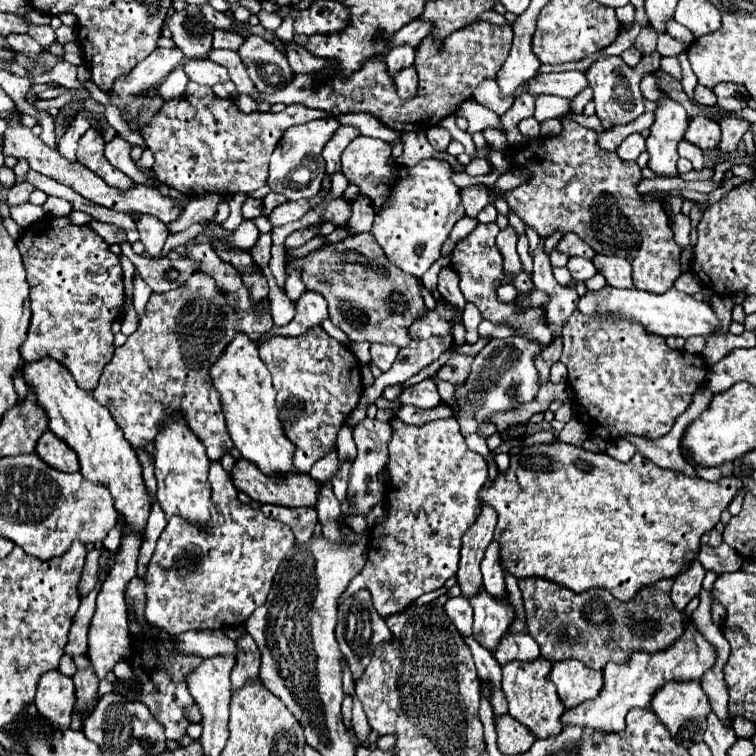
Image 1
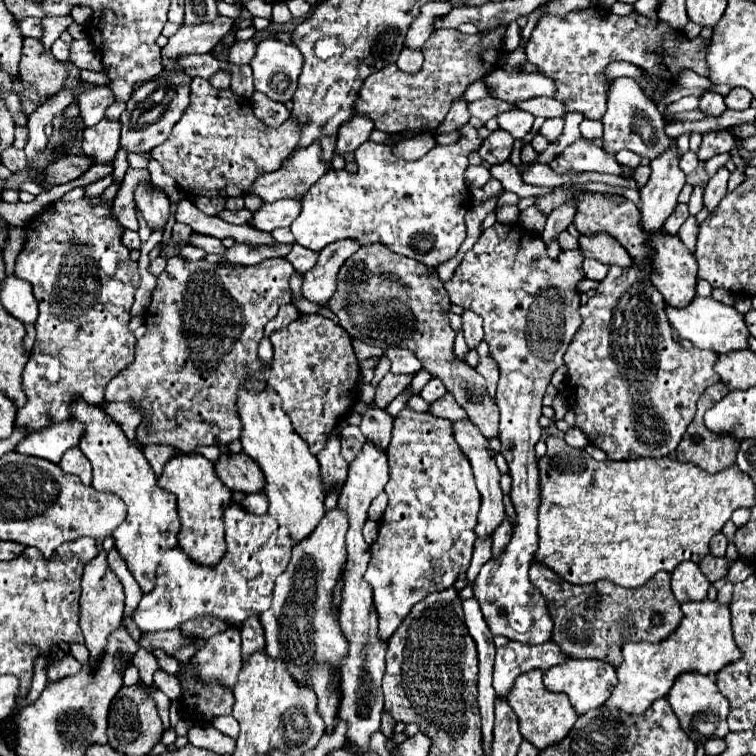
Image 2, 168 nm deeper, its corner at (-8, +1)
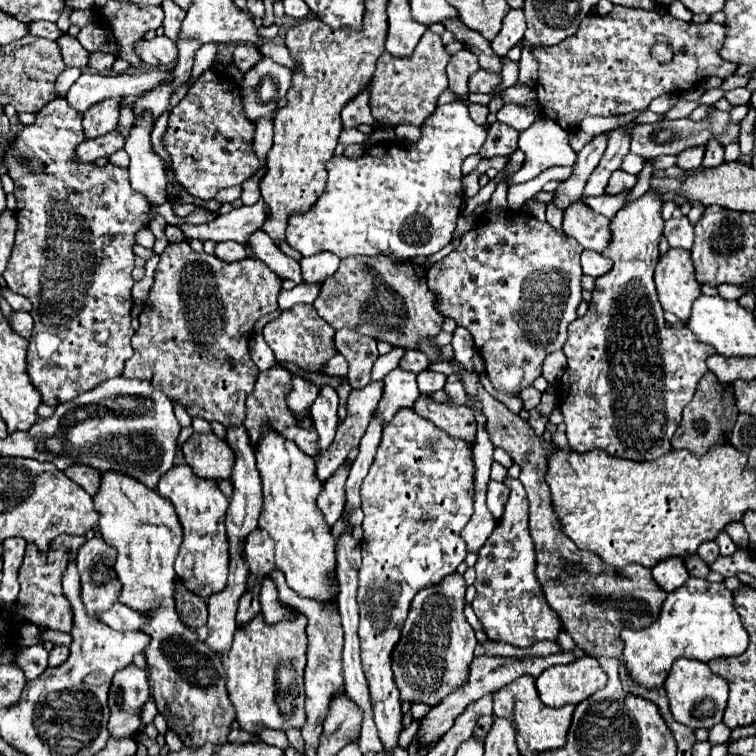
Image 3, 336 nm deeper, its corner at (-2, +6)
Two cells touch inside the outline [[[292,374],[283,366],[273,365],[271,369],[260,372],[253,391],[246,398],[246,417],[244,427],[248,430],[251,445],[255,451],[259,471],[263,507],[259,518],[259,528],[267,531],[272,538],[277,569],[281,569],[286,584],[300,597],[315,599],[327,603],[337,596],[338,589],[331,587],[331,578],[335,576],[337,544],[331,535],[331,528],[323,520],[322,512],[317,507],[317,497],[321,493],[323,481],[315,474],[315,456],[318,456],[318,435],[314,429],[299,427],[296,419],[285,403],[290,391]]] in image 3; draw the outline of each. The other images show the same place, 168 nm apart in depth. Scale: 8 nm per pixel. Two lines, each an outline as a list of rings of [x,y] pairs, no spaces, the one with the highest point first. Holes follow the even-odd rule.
[[[273,365],[271,369],[267,369],[258,374],[258,380],[254,384],[253,391],[246,398],[244,427],[248,430],[251,445],[254,446],[260,436],[261,423],[263,423],[263,420],[267,420],[277,433],[286,437],[289,441],[294,441],[302,449],[302,452],[311,455],[311,457],[315,457],[319,454],[316,430],[299,427],[296,419],[294,419],[294,416],[290,413],[285,403],[286,394],[290,391],[291,376],[292,374],[287,369],[278,365]]]
[[[267,420],[261,423],[260,436],[253,448],[263,492],[263,507],[258,525],[272,538],[277,569],[282,570],[286,584],[297,595],[327,603],[338,594],[338,589],[331,587],[331,578],[336,575],[337,544],[331,535],[331,528],[326,525],[322,512],[317,507],[317,497],[321,493],[323,481],[315,474],[315,457],[302,452],[294,441],[277,433]]]

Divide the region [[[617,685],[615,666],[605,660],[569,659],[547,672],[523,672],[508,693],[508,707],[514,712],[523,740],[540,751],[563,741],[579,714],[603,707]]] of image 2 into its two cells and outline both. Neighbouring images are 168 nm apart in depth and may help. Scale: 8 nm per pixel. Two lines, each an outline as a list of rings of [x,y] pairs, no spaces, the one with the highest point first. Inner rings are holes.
[[[569,659],[543,673],[543,683],[549,692],[562,693],[570,699],[577,714],[585,714],[594,708],[603,707],[617,685],[615,666],[605,660]]]
[[[532,670],[523,672],[514,681],[514,687],[507,697],[508,707],[514,712],[523,740],[540,751],[563,741],[571,732],[578,714],[570,699],[562,693],[549,692],[543,683],[543,672]]]

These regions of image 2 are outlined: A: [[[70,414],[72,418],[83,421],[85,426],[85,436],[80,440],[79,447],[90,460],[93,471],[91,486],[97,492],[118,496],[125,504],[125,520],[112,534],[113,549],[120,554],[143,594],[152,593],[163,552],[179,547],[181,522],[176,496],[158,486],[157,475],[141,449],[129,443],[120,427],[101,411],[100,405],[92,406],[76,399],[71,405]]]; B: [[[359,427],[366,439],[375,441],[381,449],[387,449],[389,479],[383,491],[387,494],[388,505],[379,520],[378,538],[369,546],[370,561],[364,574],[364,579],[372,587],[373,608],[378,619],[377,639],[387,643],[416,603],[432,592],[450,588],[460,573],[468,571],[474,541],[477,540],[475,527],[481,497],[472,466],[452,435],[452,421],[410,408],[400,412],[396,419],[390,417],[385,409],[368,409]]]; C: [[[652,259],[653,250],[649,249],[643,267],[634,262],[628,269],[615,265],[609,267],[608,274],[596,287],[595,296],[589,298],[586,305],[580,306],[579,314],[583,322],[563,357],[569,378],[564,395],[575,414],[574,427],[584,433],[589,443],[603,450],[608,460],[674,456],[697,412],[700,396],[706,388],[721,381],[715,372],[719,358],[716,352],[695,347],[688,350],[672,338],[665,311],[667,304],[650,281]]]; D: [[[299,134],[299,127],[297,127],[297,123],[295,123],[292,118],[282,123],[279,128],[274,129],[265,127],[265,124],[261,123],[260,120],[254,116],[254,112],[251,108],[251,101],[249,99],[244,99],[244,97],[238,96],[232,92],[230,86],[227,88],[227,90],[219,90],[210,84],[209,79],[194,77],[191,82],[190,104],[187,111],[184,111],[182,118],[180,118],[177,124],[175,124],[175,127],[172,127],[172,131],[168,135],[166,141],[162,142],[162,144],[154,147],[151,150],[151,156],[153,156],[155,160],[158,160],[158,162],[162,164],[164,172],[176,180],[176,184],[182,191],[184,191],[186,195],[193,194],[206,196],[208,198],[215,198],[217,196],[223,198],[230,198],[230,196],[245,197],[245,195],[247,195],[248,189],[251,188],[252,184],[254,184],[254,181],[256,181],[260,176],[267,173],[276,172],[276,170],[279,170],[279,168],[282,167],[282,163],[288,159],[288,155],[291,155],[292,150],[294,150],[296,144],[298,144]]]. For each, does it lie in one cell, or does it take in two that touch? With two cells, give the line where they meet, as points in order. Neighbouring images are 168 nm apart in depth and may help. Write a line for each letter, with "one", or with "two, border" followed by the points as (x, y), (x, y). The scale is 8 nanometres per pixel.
A: one
B: two, border (394, 419), (390, 434), (387, 448)
C: one
D: one

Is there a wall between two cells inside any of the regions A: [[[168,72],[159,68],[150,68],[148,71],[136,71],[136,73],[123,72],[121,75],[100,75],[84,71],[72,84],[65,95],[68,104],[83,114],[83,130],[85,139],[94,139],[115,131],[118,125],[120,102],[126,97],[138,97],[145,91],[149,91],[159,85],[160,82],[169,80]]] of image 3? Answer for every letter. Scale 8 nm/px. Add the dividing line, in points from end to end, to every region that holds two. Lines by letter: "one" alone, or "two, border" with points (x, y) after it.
A: two, border (121, 99), (119, 97), (104, 98), (99, 102), (95, 102), (83, 114)

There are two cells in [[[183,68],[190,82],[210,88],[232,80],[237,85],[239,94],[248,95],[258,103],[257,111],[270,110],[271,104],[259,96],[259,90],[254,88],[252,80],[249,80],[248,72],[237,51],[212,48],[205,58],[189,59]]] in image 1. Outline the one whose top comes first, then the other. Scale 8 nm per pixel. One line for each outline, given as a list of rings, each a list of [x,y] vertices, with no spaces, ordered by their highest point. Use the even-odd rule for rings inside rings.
[[[212,48],[205,59],[212,61],[218,65],[222,65],[229,73],[229,80],[237,85],[239,94],[245,94],[253,98],[258,103],[260,112],[269,112],[271,104],[261,99],[259,90],[254,88],[252,80],[249,80],[248,72],[242,64],[240,55],[237,51],[231,49],[215,49]]]
[[[189,59],[184,63],[184,72],[190,82],[205,85],[210,88],[214,85],[229,81],[229,73],[224,66],[208,61],[208,59]]]

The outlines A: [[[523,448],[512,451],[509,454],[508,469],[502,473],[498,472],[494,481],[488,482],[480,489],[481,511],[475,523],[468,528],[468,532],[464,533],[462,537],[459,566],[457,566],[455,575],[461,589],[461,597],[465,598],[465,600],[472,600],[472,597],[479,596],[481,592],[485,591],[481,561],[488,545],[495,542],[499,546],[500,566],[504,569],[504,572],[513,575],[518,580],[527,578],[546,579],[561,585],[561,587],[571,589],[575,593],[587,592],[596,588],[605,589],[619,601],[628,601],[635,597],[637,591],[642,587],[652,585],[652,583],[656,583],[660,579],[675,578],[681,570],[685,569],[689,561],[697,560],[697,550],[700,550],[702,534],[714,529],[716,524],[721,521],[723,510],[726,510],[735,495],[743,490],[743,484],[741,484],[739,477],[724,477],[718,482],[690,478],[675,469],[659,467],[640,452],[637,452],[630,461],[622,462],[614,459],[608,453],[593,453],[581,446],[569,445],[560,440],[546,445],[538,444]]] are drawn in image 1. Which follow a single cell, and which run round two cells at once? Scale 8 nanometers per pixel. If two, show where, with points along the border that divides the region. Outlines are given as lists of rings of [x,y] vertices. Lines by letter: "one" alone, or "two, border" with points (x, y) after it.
A: two, border (481, 504), (487, 503), (496, 514), (496, 524), (492, 533), (493, 541)

